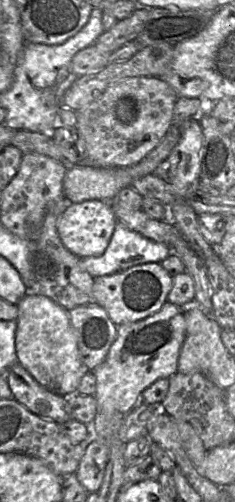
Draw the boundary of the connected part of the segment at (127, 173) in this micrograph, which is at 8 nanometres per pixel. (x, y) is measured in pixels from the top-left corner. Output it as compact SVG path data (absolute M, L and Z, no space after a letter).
M173 122L160 144L135 165L124 168L102 168L93 167L90 166L90 164L78 164L68 168L63 181L64 195L71 203L81 203L89 200L114 201L118 193L122 189L130 187L135 180L155 174L159 169L165 166L172 149L181 138L184 123L185 122Z

